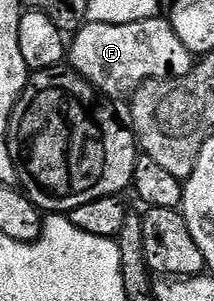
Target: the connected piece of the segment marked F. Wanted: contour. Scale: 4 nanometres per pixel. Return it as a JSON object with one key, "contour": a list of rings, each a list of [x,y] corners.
{"contour":[[[156,16],[125,24],[86,21],[72,35],[67,50],[72,69],[86,78],[98,95],[106,99],[132,95],[134,90],[154,78],[187,76],[195,65],[195,55],[174,32],[172,21],[165,19],[164,22],[162,18]]]}

